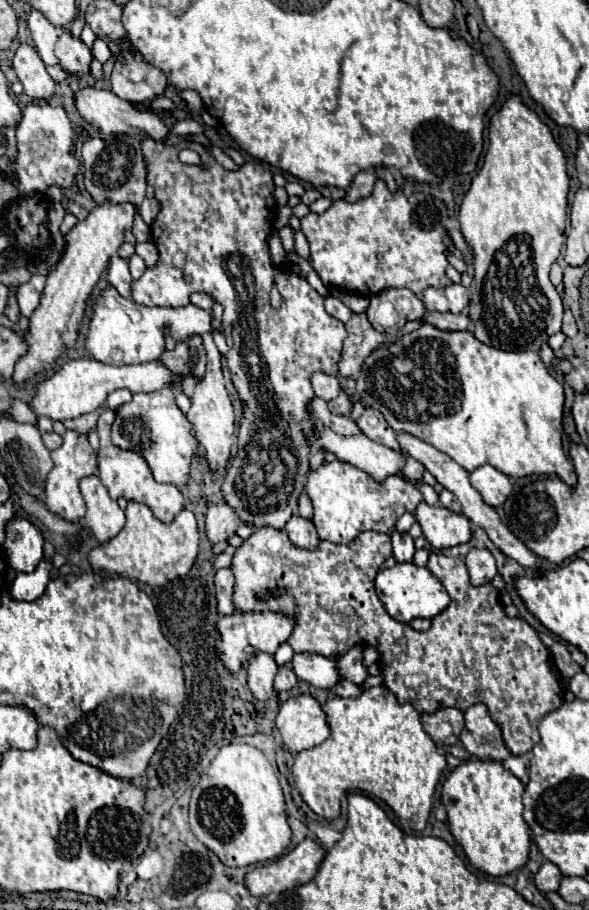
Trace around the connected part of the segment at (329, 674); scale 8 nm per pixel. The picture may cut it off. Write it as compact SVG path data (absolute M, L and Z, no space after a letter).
M296 653L292 657L292 669L298 679L322 689L330 689L340 679L336 661L316 653Z

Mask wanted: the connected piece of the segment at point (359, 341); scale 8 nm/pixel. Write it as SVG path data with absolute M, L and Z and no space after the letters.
M352 313L346 321L346 331L348 337L344 339L344 351L338 367L342 377L352 377L360 371L360 363L384 343L384 335L370 325L366 313Z

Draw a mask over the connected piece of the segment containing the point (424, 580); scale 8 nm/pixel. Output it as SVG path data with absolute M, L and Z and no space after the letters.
M396 563L390 569L382 569L376 575L376 593L380 601L384 603L386 611L402 623L410 623L416 617L426 617L432 619L444 607L448 607L450 597L444 589L444 585L426 569L426 567L416 567L414 563Z

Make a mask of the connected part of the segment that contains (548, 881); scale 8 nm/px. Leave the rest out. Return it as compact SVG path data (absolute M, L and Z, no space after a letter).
M546 861L546 863L540 867L540 871L536 873L534 881L536 881L536 887L538 887L542 893L558 891L560 881L562 881L562 873L560 873L560 869L558 869L554 863Z

